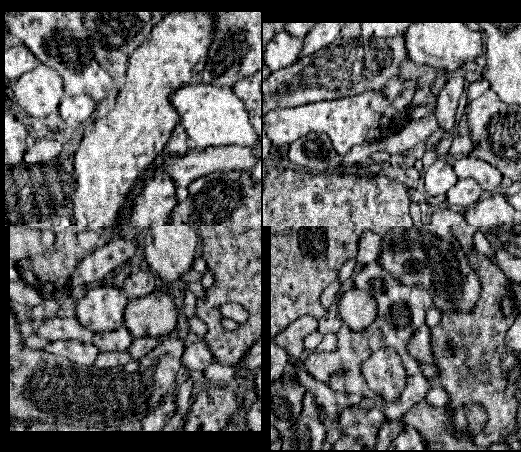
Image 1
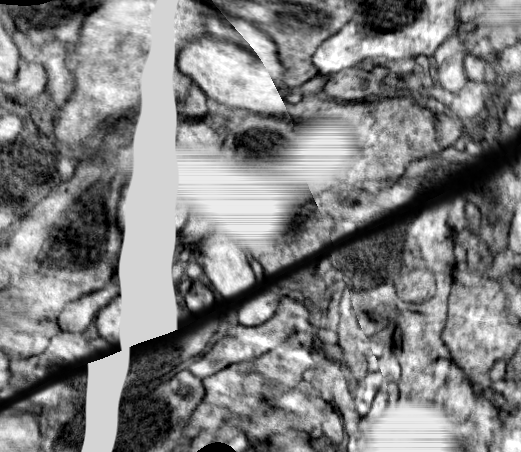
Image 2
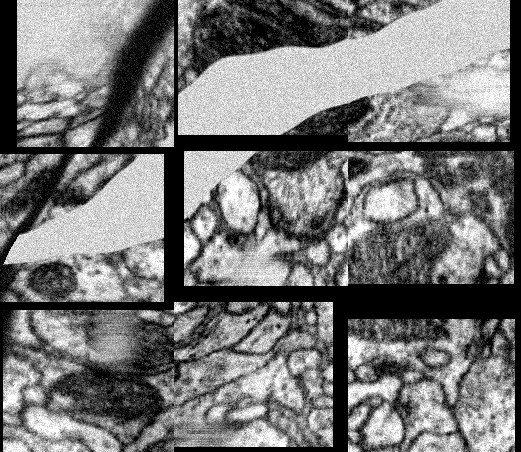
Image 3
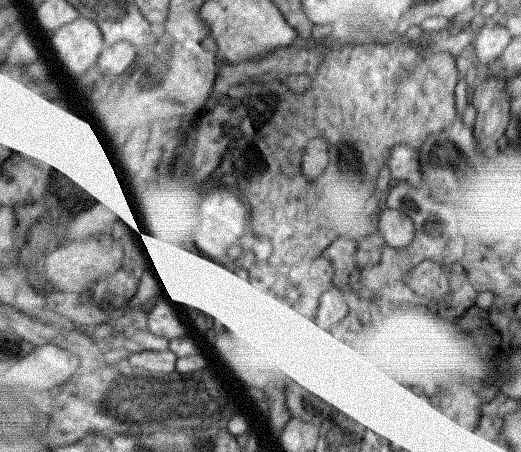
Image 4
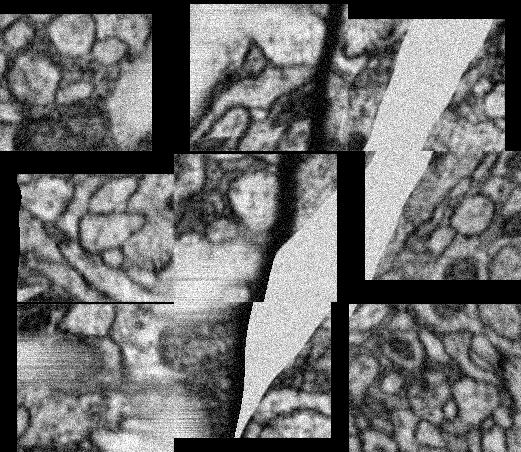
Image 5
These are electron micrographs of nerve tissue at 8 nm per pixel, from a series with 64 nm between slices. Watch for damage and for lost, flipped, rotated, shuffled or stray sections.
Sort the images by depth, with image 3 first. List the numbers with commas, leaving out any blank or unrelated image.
3, 2, 5, 1, 4

